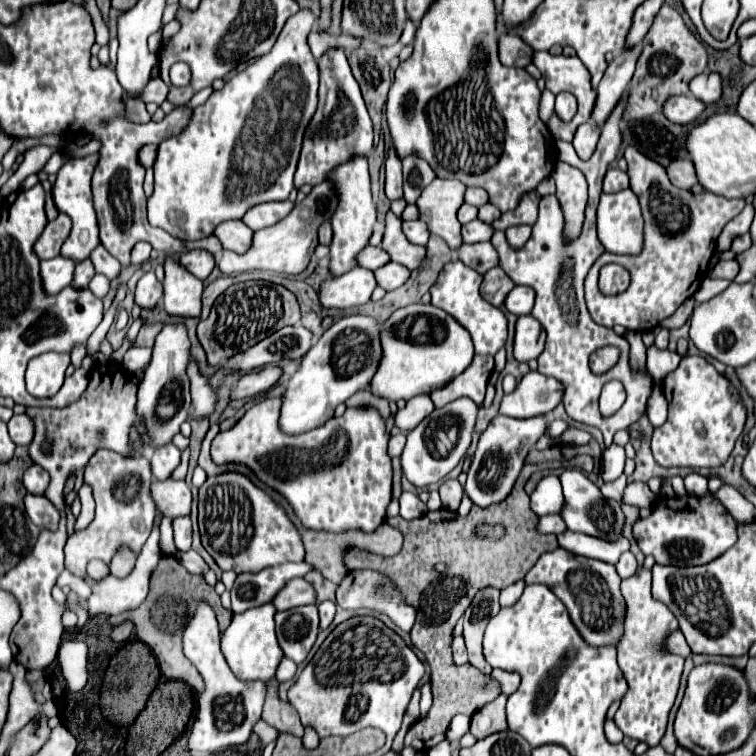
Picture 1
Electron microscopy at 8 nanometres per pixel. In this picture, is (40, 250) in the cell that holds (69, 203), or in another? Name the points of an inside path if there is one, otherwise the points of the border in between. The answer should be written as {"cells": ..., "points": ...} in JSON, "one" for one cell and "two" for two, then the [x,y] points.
{"cells":"two","points":[[60,213],[67,214],[67,216],[69,216],[72,222],[71,233],[69,234],[67,240],[65,240],[65,243],[62,245],[60,255]]}

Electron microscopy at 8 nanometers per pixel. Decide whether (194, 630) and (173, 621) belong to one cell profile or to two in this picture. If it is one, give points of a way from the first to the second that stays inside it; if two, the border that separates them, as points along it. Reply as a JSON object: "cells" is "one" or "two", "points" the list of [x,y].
{"cells":"two","points":[[186,657],[182,651],[182,633],[185,629],[186,621],[189,621],[198,602]]}

